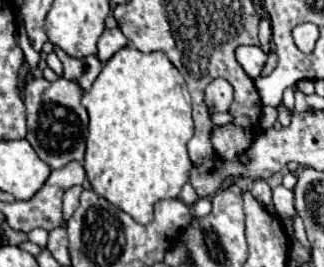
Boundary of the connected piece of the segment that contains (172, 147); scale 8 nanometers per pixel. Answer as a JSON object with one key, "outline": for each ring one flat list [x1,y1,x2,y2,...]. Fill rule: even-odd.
{"outline":[[126,46,106,62,92,88,82,96,82,106,89,116,84,170,92,190,130,214,136,222,148,224,154,218,154,204,158,200,178,198,182,186,190,180,192,164,186,144,194,136,194,122,192,100,182,74,164,52,144,54,134,46]]}

